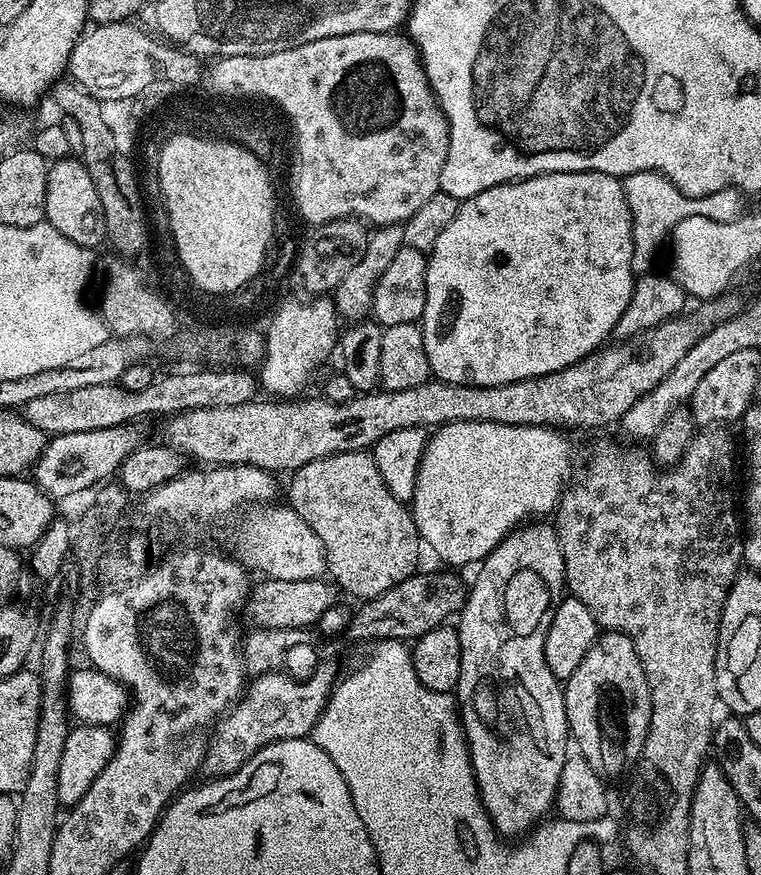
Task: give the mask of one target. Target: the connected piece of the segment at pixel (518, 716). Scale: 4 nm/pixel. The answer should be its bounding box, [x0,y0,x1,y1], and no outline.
[454,522,570,838]

